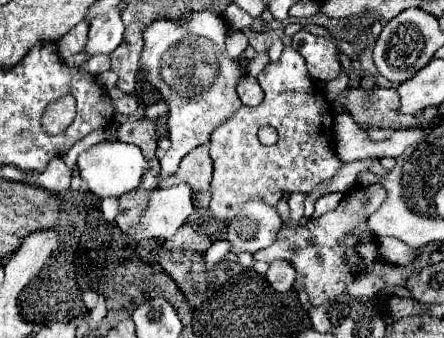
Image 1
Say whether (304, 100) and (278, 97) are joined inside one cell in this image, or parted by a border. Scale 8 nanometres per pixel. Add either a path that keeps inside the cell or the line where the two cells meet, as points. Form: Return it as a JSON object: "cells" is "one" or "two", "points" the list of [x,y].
{"cells":"one","points":[[290,100]]}

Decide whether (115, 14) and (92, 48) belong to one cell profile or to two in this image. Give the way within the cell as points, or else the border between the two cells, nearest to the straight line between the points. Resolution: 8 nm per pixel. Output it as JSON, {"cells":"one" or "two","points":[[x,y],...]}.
{"cells":"one","points":[[110,25]]}

